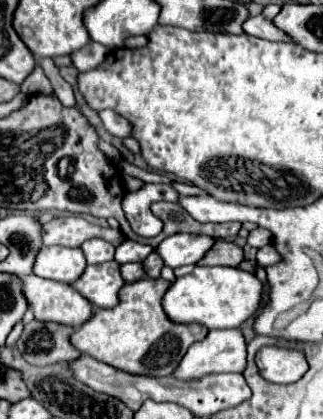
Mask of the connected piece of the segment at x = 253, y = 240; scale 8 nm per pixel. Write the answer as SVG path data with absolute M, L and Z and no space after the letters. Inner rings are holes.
M258 227L258 229L250 231L250 235L248 235L246 239L246 243L248 245L252 245L252 247L256 247L256 249L260 249L271 242L272 233L270 233L270 231L266 231L266 229L262 229L262 227Z

